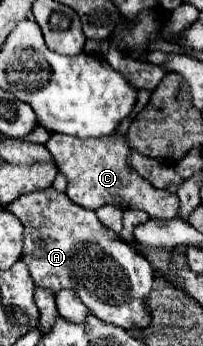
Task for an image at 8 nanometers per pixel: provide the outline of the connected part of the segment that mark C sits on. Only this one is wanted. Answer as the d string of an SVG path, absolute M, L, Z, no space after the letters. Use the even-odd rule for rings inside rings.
M53 133L45 147L55 157L55 165L67 177L67 195L85 209L99 209L105 203L117 203L121 209L143 209L155 219L173 219L179 213L177 193L155 189L135 169L127 165L131 147L125 137L99 137L99 139L77 139L69 135Z

